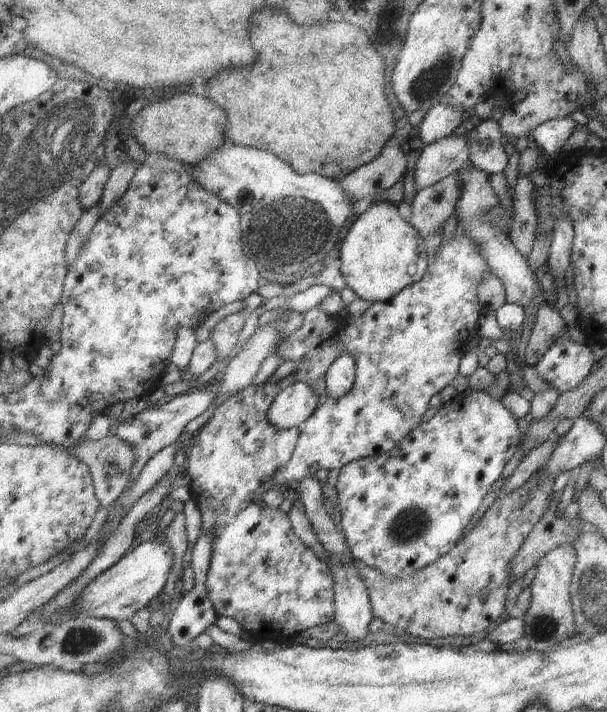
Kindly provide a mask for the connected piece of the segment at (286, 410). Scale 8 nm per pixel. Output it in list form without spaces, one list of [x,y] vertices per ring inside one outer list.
[[[294,382],[275,397],[268,412],[269,420],[281,430],[299,428],[313,416],[317,402],[319,398],[312,387],[307,383]]]

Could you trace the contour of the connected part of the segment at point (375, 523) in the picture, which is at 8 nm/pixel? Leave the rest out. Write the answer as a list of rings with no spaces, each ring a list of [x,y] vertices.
[[[467,388],[463,393],[457,394],[450,403],[441,405],[432,418],[413,429],[411,434],[403,438],[393,450],[378,457],[365,457],[345,465],[340,470],[335,488],[338,495],[338,515],[340,516],[341,530],[346,535],[351,556],[371,568],[380,570],[387,576],[404,579],[413,577],[418,570],[425,569],[429,565],[433,565],[442,556],[448,555],[463,540],[463,532],[469,526],[469,522],[475,518],[475,514],[481,510],[483,498],[487,496],[487,492],[491,491],[493,484],[503,476],[503,470],[509,464],[509,460],[517,454],[517,448],[522,439],[522,432],[519,430],[517,419],[515,414],[511,414],[505,408],[501,399],[496,400],[485,391],[473,391]]]

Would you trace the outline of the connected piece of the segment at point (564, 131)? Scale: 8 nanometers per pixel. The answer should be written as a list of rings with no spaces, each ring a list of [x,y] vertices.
[[[570,118],[553,119],[540,124],[531,134],[534,145],[539,146],[548,157],[563,151],[564,144],[577,126]]]

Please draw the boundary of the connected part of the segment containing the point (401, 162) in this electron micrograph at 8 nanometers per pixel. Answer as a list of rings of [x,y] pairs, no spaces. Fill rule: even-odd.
[[[400,145],[386,146],[372,163],[360,166],[345,176],[340,184],[346,197],[352,201],[353,210],[348,218],[353,224],[380,195],[393,188],[407,170],[407,156]]]

